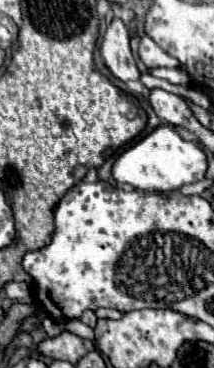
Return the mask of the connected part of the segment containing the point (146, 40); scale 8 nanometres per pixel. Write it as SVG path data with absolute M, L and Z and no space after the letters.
M144 35L140 39L140 47L138 47L138 55L142 59L142 63L152 69L152 67L180 67L176 57L170 57L166 51L162 51L148 35Z

